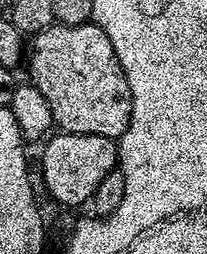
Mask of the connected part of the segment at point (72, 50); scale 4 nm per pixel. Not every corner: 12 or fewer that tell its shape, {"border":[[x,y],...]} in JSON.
{"border":[[54,22],[28,83],[60,131],[117,140],[131,86],[95,23]]}

